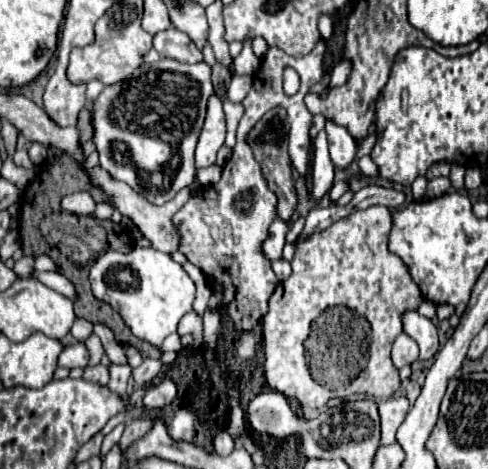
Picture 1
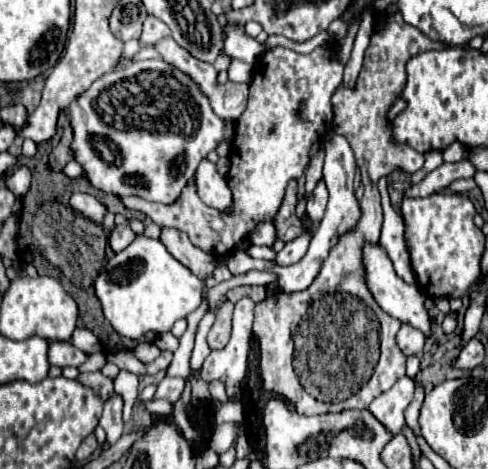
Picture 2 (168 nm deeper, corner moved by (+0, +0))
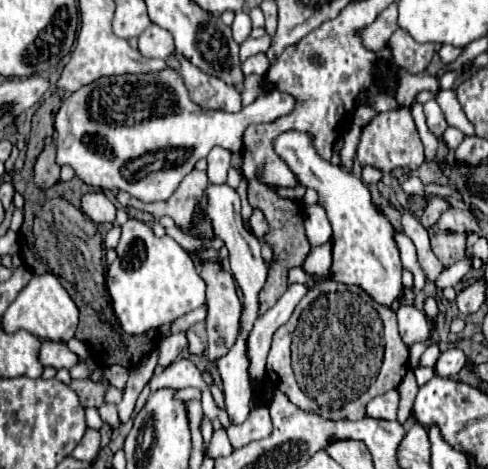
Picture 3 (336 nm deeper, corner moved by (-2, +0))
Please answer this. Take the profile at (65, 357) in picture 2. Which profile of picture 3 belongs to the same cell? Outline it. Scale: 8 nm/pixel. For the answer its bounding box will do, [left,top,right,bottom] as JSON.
[40,340,80,370]

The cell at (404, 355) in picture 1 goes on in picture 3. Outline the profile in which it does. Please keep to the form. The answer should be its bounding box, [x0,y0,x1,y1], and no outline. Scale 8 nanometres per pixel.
[398,306,430,346]

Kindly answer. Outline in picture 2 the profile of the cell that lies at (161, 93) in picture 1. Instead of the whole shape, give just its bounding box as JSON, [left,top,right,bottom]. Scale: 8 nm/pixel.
[68,58,234,204]

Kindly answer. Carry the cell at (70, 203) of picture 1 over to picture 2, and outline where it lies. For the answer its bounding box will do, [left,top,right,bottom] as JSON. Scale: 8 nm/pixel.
[70,194,108,224]

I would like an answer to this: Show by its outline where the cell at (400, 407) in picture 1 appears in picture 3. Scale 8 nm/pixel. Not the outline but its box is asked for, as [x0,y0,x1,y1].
[368,390,400,420]

